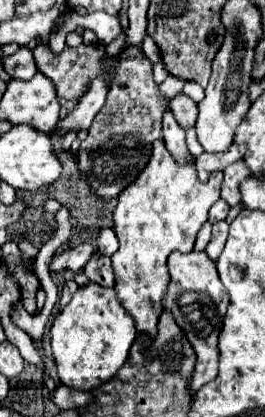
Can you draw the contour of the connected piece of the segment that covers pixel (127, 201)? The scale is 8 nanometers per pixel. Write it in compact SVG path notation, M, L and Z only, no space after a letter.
M163 140L153 144L153 154L141 176L119 194L119 204L113 212L113 230L119 238L119 250L111 256L115 268L115 292L125 310L133 316L137 332L149 336L145 350L153 344L157 322L163 312L161 298L169 286L167 258L171 252L191 252L195 236L207 222L209 208L219 200L223 174L215 172L209 182L199 182L193 164L179 166Z

